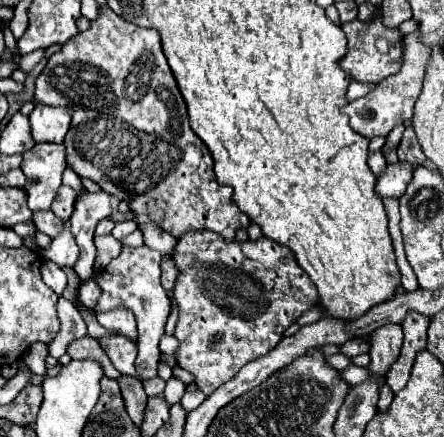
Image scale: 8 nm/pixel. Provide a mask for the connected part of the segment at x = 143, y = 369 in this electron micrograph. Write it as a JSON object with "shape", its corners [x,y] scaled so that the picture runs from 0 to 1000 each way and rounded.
{"shape":[[[279,563],[270,586],[257,590],[216,632],[216,650],[230,664],[216,709],[248,709],[257,700],[284,700],[306,723],[306,746],[311,746],[306,847],[315,856],[315,870],[333,870],[351,860],[356,828],[360,828],[356,783],[369,769],[369,741],[383,719],[383,686],[374,677],[374,664],[360,650],[360,600],[365,600],[365,581],[333,563],[315,563],[315,568]]]}

